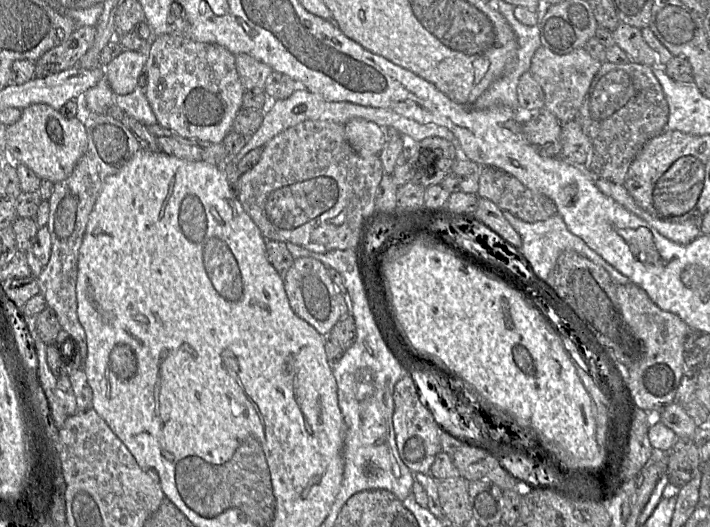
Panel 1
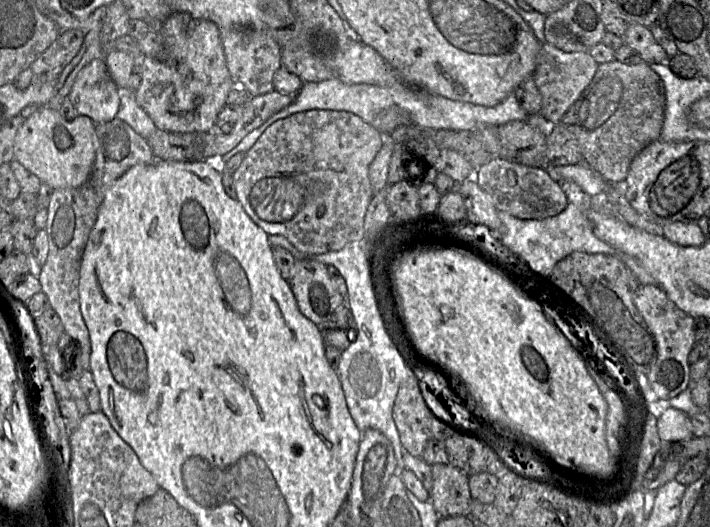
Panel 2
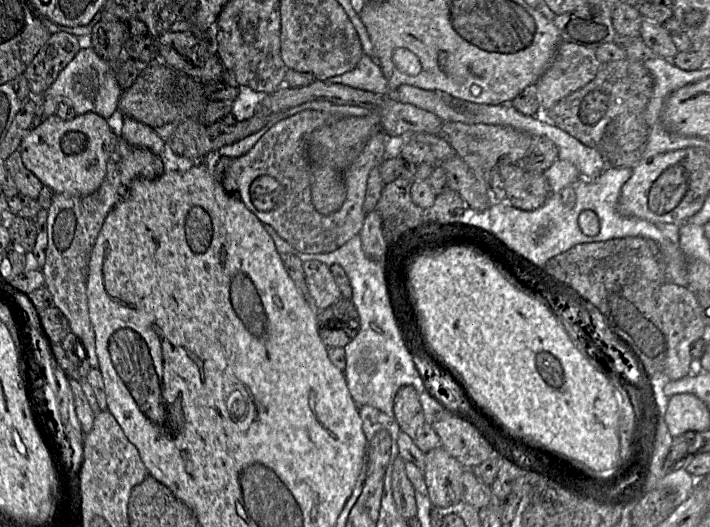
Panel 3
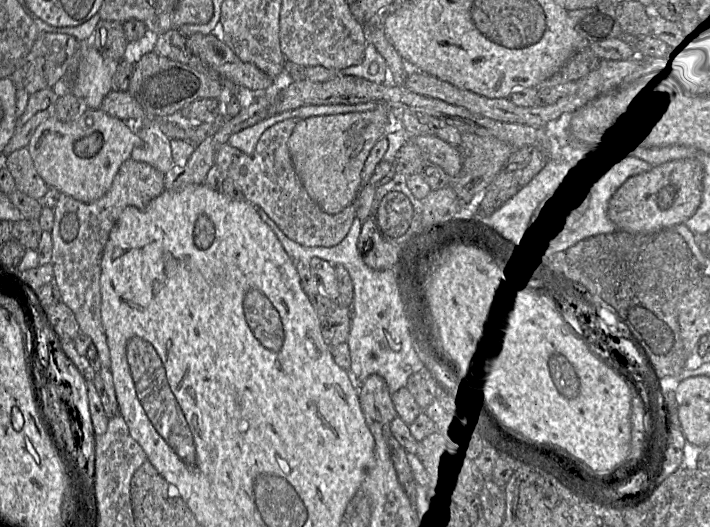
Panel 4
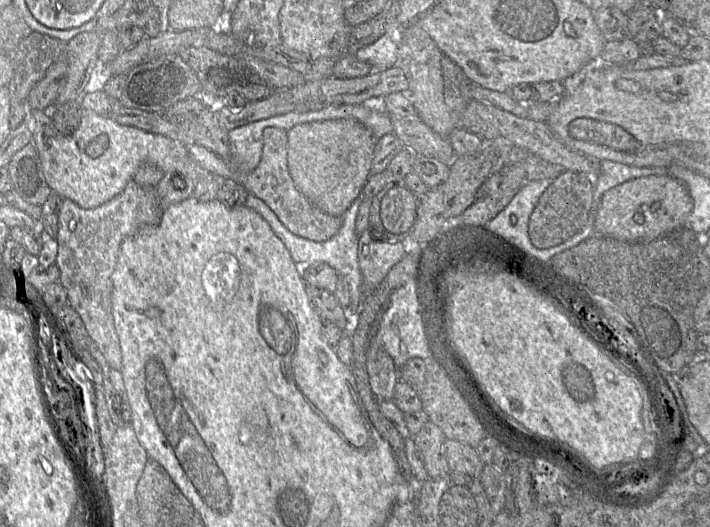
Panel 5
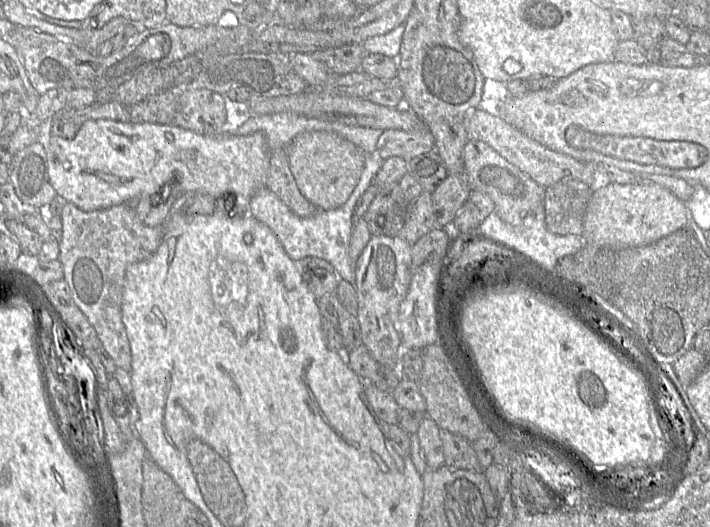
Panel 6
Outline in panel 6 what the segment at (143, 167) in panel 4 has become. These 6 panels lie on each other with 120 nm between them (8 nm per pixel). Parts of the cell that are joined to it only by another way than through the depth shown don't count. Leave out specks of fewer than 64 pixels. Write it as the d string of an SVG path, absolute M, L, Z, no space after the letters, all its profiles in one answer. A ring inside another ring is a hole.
M67 202L60 215L63 233L59 241L59 258L63 267L63 279L67 282L74 304L87 317L94 328L103 349L118 368L131 370L131 351L126 330L122 322L121 303L127 267L145 260L158 249L163 237L163 225L150 227L137 217L135 209L119 204L102 210L83 211Z

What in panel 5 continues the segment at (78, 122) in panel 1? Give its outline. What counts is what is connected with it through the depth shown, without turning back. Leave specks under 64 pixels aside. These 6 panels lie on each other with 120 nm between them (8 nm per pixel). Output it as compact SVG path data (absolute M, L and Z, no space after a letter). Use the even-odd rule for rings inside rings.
M27 107L27 120L32 125L32 142L38 151L47 184L52 191L63 198L72 200L84 209L96 208L121 193L143 163L157 166L164 174L171 171L180 172L193 179L196 185L212 175L194 161L184 143L134 126L118 124L107 115L99 115L92 110L82 110L80 124L70 135L63 135L55 128L49 111L28 109Z

